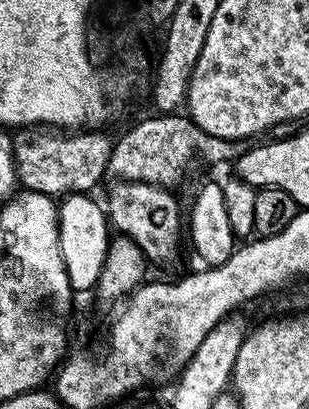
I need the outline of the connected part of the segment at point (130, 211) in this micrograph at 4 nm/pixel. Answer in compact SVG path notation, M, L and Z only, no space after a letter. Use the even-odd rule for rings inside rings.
M125 180L112 183L111 193L105 200L105 212L109 224L120 237L131 239L153 265L167 264L179 256L179 235L184 235L185 220L179 217L179 204L172 191L158 188L156 184L142 184Z

